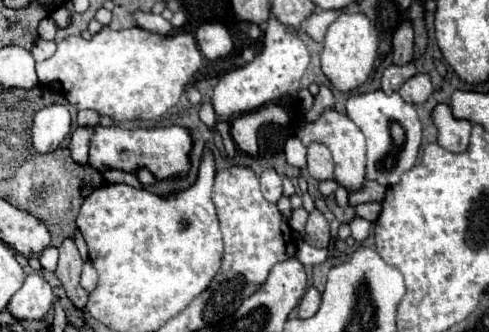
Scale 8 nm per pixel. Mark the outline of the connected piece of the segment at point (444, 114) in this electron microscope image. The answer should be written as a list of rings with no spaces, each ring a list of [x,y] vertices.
[[[438,103],[432,111],[432,121],[438,127],[438,143],[448,151],[466,151],[470,139],[470,121],[456,119],[450,105]]]

